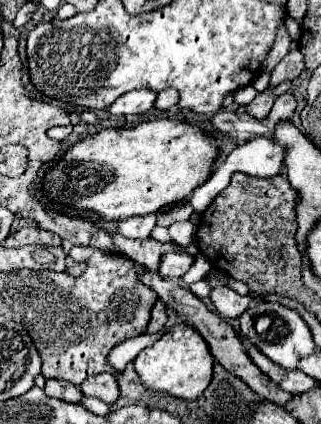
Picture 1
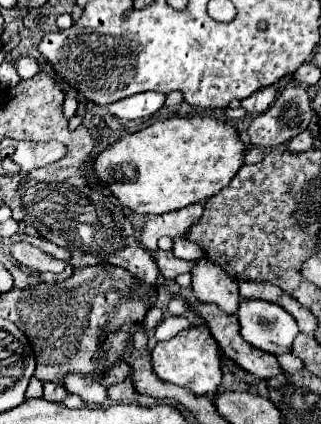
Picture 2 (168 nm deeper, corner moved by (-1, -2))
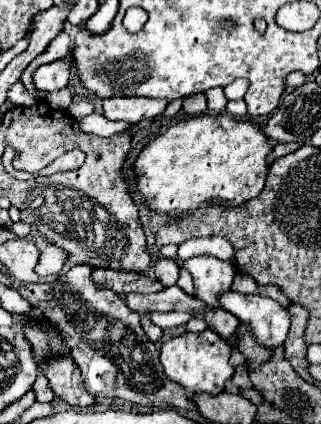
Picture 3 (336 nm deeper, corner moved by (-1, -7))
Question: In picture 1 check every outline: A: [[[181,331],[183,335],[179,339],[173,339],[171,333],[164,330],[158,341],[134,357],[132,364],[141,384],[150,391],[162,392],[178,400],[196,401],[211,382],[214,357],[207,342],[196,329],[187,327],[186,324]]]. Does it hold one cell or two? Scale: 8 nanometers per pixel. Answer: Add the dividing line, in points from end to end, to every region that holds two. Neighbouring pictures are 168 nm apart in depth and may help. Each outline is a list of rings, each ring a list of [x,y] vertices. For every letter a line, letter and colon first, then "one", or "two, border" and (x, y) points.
A: one

